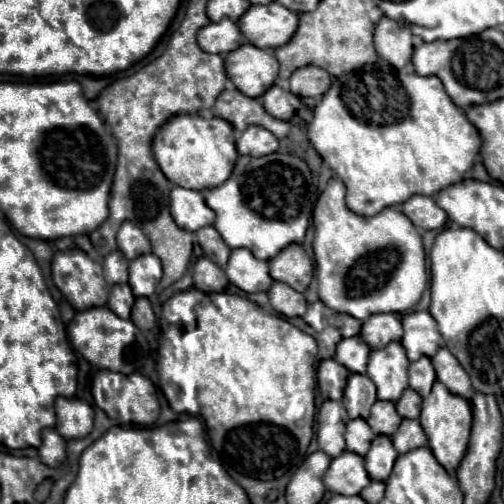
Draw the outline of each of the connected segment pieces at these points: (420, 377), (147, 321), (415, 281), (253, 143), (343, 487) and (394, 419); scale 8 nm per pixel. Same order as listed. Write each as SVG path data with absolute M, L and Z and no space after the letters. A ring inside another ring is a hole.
M420 357L418 361L410 363L410 387L416 393L420 393L422 397L428 397L434 381L436 381L436 373L428 357Z
M138 297L132 309L132 321L134 325L138 325L138 329L142 331L150 331L156 325L156 317L154 311L150 307L150 301L146 297Z
M332 177L316 201L314 207L314 259L316 259L316 279L318 279L318 297L324 305L338 313L348 313L360 321L374 313L406 313L422 297L428 275L426 275L426 255L422 247L422 237L412 221L398 209L386 207L374 217L362 217L350 211L344 203L346 187L340 179Z
M250 125L236 141L236 149L240 155L264 157L264 155L270 155L278 149L278 139L268 129L258 127L258 125Z
M344 451L332 459L322 481L330 493L358 495L370 483L370 477L364 469L364 457L352 451Z
M376 401L372 407L372 415L368 419L368 425L374 429L374 433L382 435L394 435L398 425L402 423L402 417L398 417L392 401Z

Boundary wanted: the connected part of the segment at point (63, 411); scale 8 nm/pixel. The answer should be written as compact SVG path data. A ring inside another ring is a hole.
M56 399L56 431L66 439L86 437L92 431L94 409L82 399Z

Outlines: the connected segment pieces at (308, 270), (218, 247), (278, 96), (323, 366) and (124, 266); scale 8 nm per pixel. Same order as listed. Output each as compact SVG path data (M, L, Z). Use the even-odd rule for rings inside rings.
M288 245L278 253L278 257L270 259L270 277L298 289L306 291L314 275L314 263L302 249L302 245Z
M202 227L196 231L198 243L208 259L212 259L218 267L224 267L230 257L230 247L224 243L220 233L214 227Z
M272 85L264 95L262 95L262 105L264 109L276 117L276 119L282 119L282 121L290 121L292 115L294 115L294 107L290 105L290 101L286 99L286 93L278 87L278 85Z
M324 359L318 365L318 387L324 399L340 401L350 371L344 365L338 365L334 359Z
M112 251L106 259L104 259L104 279L108 285L116 285L116 283L126 283L128 281L128 261L126 257L122 257L120 251Z

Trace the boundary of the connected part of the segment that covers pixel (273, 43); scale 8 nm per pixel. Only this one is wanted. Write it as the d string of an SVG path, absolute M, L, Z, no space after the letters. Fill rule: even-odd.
M278 1L268 5L252 5L238 21L238 27L252 45L260 49L276 49L286 45L298 29L298 15Z

